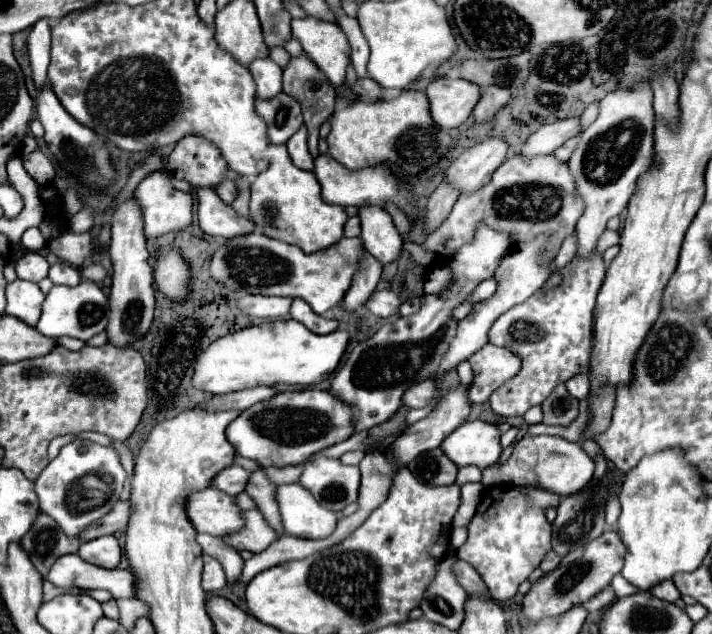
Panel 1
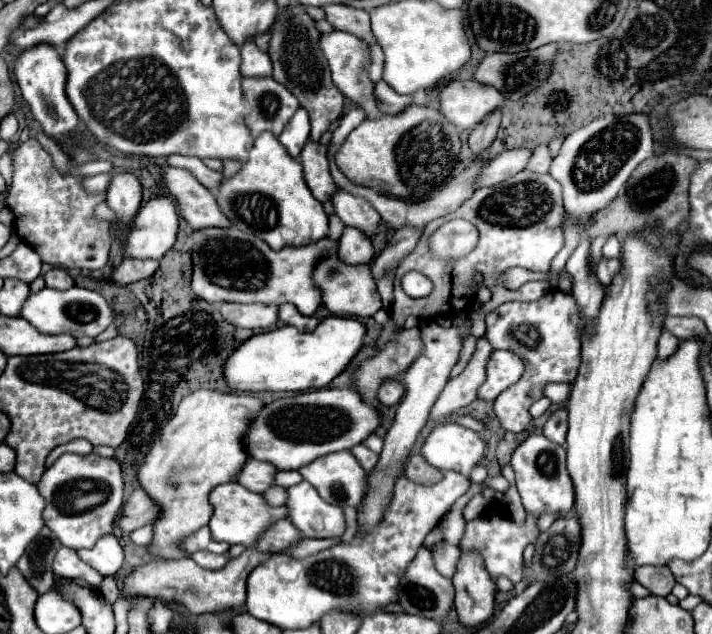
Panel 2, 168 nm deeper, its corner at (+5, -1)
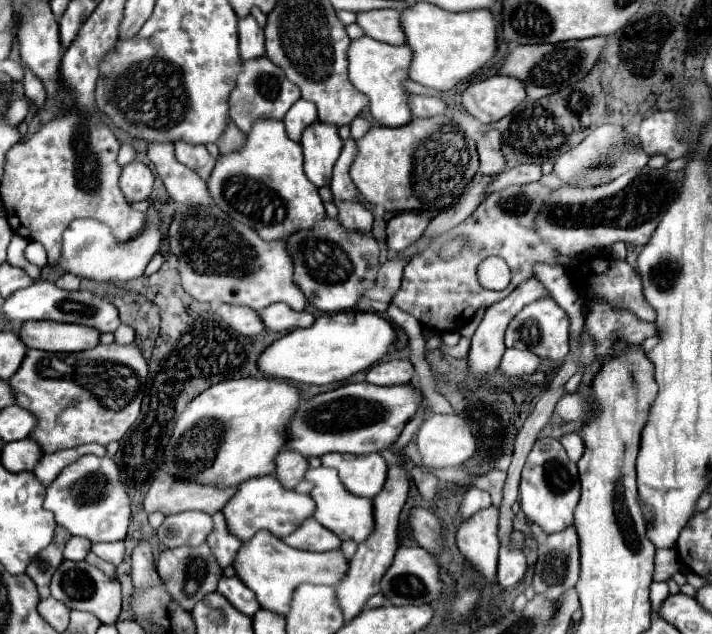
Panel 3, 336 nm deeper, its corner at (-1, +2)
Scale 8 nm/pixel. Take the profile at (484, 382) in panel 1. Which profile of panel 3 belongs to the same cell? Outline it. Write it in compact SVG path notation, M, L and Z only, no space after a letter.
M507 349L499 369L509 377L509 379L519 379L523 375L531 375L539 369L541 359L533 355L531 351L525 349Z

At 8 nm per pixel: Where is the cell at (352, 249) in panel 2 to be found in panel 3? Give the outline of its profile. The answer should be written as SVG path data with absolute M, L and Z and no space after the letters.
M335 203L339 209L339 221L345 229L357 231L361 235L371 235L373 215L361 203Z

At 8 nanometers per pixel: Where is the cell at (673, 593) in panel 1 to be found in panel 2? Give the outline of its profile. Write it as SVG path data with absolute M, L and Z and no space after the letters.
M641 566L641 570L635 570L635 578L655 596L667 596L675 586L675 578L667 566Z

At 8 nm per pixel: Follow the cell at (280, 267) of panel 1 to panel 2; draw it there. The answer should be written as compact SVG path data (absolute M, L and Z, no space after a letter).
M237 228L193 230L189 238L193 260L191 290L197 298L205 302L259 302L275 306L289 302L305 316L311 316L321 304L321 292L311 280L313 268L321 256L337 250L337 242L329 238L317 244L271 250L261 238Z

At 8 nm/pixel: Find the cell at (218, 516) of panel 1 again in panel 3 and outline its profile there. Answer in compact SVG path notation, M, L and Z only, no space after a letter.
M265 475L259 479L243 481L237 487L237 493L227 501L227 505L221 511L225 515L229 533L241 541L249 541L261 529L269 531L275 537L285 537L295 527L299 527L303 519L311 517L313 509L315 509L315 503L309 495L301 495L301 493L283 489L273 475Z

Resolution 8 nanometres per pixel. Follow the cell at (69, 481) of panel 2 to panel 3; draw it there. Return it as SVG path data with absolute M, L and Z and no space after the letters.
M83 455L75 463L67 465L55 481L47 487L45 509L55 513L57 525L67 529L71 535L89 539L91 543L101 541L123 541L129 525L129 495L123 487L121 471L115 467L111 457Z

